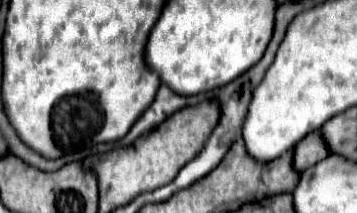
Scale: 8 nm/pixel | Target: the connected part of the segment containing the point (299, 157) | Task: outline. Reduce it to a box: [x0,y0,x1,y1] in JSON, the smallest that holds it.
[295,131,329,171]

